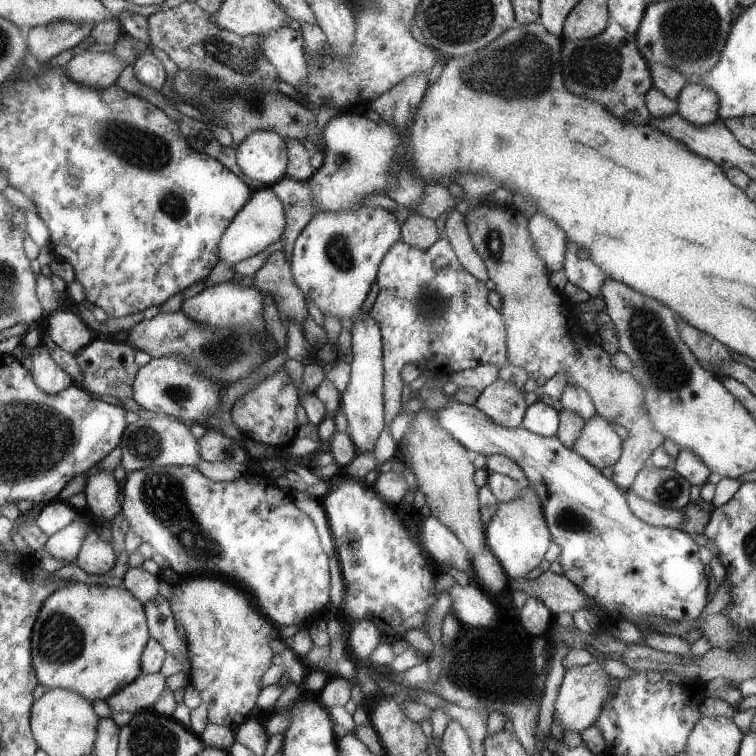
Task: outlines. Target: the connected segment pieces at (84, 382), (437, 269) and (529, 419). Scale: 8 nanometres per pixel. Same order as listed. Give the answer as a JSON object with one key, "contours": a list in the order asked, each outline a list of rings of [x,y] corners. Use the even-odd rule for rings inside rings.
{"contours":[[[[95,336],[76,356],[82,372],[81,380],[73,380],[74,385],[88,391],[92,396],[116,396],[133,398],[133,386],[138,366],[134,361],[137,350],[128,343],[116,340],[99,340]]],[[[402,238],[388,252],[388,260],[380,264],[380,291],[371,307],[370,314],[379,322],[383,336],[383,367],[384,367],[384,421],[386,428],[380,432],[374,456],[379,462],[393,460],[398,457],[398,444],[393,440],[390,425],[392,420],[401,414],[401,389],[404,382],[400,371],[406,364],[415,364],[423,370],[430,370],[436,376],[452,374],[493,364],[502,368],[510,362],[507,355],[507,325],[502,312],[488,304],[489,290],[485,283],[474,278],[458,260],[448,239],[438,239],[430,248],[419,249],[408,244]]],[[[538,399],[527,407],[521,426],[530,432],[553,437],[558,434],[559,430],[559,412],[552,407],[551,402],[547,399]]]]}

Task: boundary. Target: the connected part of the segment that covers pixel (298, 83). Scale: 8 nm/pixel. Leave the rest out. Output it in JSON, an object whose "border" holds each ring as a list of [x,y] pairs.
{"border":[[[288,26],[262,36],[263,55],[275,65],[281,80],[296,88],[302,87],[309,74],[309,64],[303,54],[302,33]]]}

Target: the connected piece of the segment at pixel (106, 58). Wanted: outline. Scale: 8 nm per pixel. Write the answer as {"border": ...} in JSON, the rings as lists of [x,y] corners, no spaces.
{"border":[[[83,51],[76,54],[65,67],[68,76],[78,84],[105,89],[116,85],[125,64],[114,52]]]}

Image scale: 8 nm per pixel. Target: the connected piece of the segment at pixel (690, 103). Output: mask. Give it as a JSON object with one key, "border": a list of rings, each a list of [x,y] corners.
{"border":[[[688,83],[680,91],[678,114],[696,126],[709,125],[719,118],[719,95],[702,83]]]}

